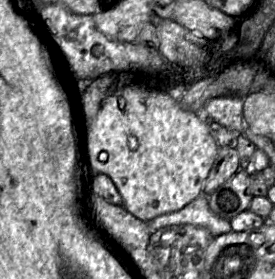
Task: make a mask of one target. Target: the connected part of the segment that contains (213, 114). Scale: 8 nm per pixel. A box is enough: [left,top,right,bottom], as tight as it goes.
[203,95,245,134]

